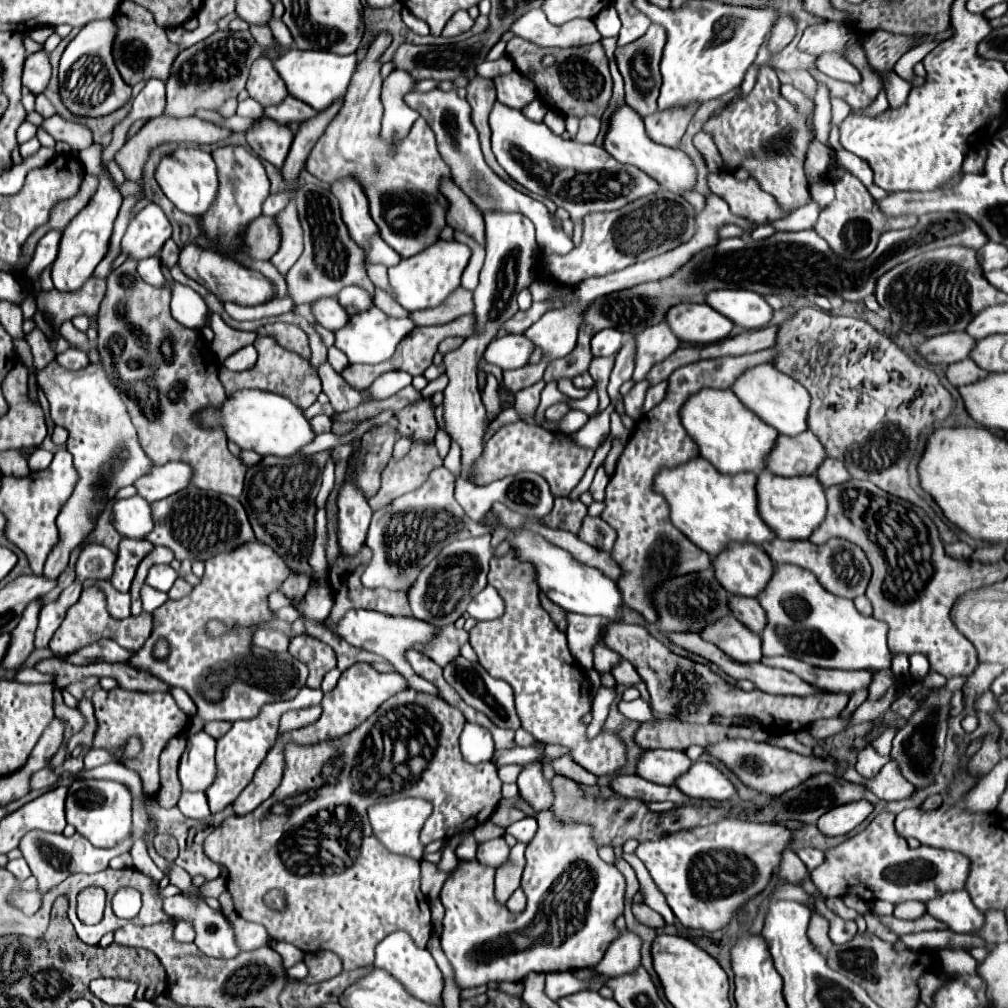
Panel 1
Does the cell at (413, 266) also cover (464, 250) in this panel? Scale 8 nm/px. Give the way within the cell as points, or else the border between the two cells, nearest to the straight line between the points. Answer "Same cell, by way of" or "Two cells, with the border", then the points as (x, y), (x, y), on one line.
Same cell, by way of (412, 269)

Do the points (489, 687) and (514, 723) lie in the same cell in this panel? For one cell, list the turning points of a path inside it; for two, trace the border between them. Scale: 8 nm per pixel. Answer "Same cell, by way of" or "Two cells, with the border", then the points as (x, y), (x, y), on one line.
Same cell, by way of (506, 702)

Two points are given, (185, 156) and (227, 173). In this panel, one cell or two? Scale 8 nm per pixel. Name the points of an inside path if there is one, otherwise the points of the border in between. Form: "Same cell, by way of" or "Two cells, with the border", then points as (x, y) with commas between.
Two cells, with the border (198, 216), (206, 214), (206, 211), (209, 211), (209, 208), (213, 206), (214, 199), (217, 198), (218, 172), (210, 150)

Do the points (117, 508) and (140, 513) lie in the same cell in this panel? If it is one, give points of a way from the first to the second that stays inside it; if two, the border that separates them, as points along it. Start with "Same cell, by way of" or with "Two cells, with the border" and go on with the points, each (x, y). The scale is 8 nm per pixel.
Same cell, by way of (127, 519)

